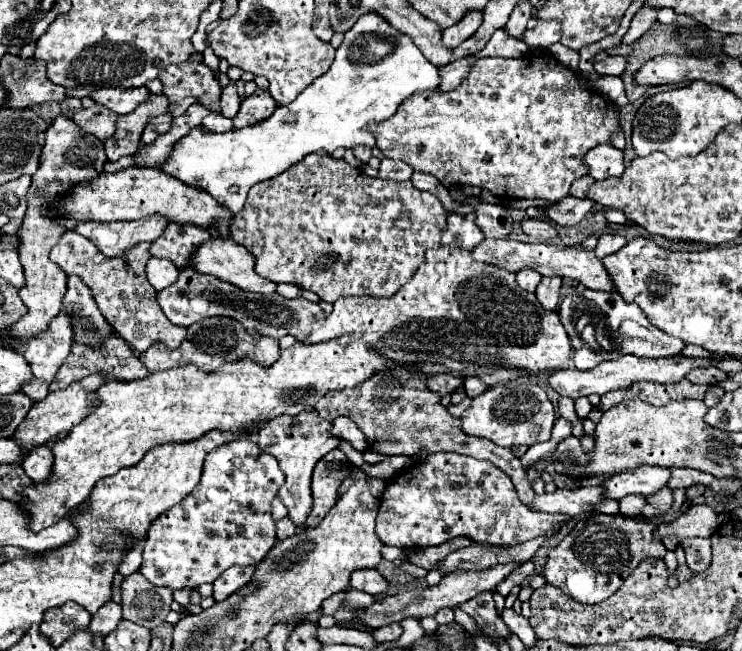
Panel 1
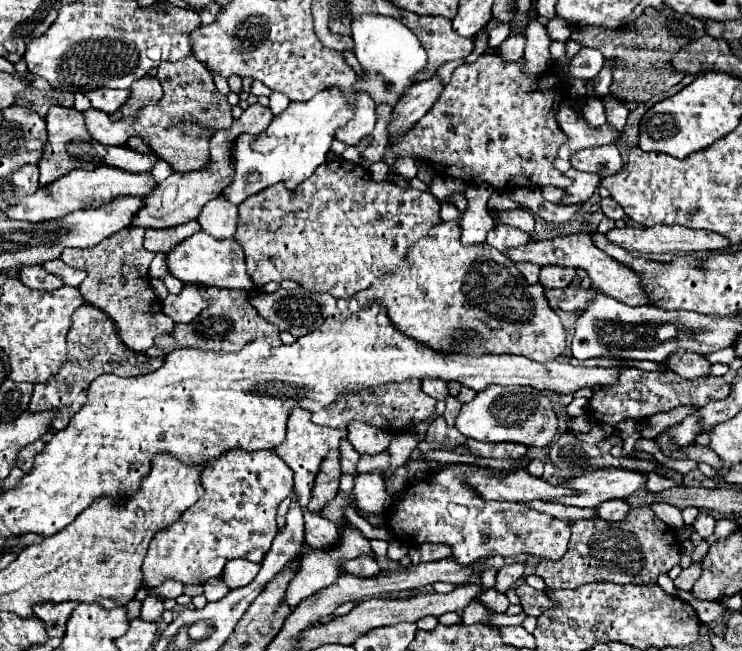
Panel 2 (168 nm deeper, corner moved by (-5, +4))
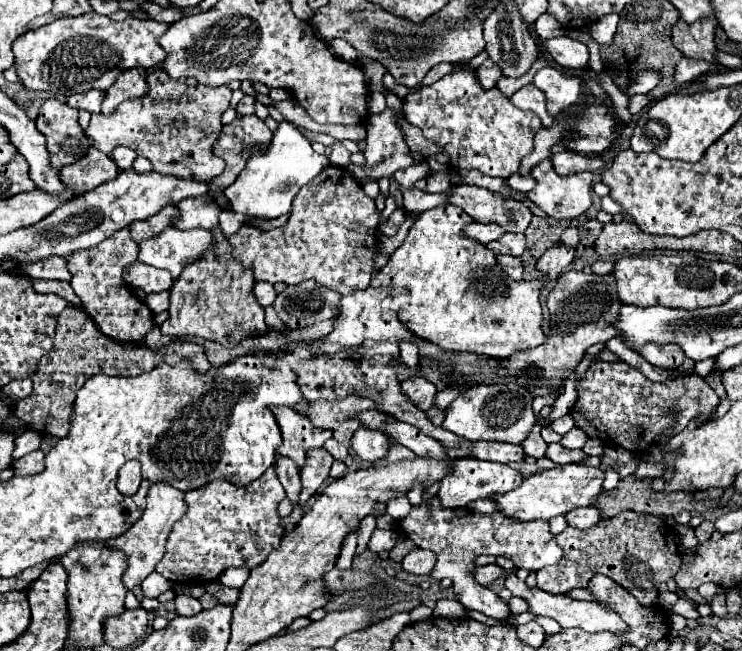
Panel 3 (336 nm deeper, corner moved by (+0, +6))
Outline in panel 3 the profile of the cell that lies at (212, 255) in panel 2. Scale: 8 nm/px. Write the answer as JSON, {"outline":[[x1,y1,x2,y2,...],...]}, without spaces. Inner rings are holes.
{"outline":[[167,228,163,230,159,236,155,238,149,238,145,242,139,244,139,260,147,266,153,266,153,268,163,268,163,270,169,270,173,280,179,278,181,270,199,260,203,256,203,252,215,248,215,240,213,240,213,234,207,232,207,230,179,230,179,228]]}

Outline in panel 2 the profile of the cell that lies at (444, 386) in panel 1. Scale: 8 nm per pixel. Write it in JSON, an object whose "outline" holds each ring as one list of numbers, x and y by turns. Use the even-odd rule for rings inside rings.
{"outline":[[424,378,422,380,422,392,432,396,434,400,444,400,448,396,448,388,446,388,446,382,440,382,440,380,432,380,432,378]]}

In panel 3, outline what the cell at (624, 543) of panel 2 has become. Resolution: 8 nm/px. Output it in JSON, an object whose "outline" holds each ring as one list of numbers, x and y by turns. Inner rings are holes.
{"outline":[[621,512,619,516,605,518,601,524,579,530,567,526,557,544,563,548,563,558,555,566,541,568,537,574,537,586,551,594,565,594,573,588,585,588,593,574,605,574,629,590,641,604,657,604,657,586,667,582,681,568,679,546,675,532,663,526,661,516,643,516,637,512]]}

